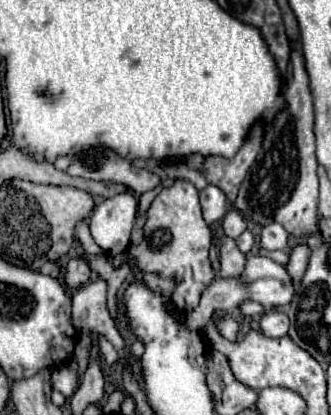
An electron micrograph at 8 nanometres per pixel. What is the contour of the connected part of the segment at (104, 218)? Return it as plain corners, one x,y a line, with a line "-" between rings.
132,193
114,195
94,207
90,217
90,231
106,255
116,257
128,251
136,213
138,201

